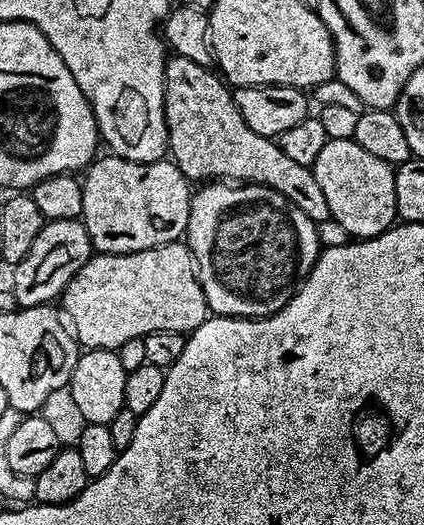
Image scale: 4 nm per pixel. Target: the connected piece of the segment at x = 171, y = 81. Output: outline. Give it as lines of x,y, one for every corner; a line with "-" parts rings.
179,55
170,57
164,78
164,114
167,120
167,145
170,157
188,180
196,180
195,178
211,180
216,174
219,177
216,179
230,180
235,184
243,181
256,182
259,185
256,187
266,188
280,199
288,198
291,201
288,203
294,209
304,210
316,224
332,221
325,192
321,192
321,184
317,184
314,173
308,167
295,163
291,157
285,156
278,141
257,136
257,132
249,128
244,117
237,111
235,97
230,87
212,69
195,64

